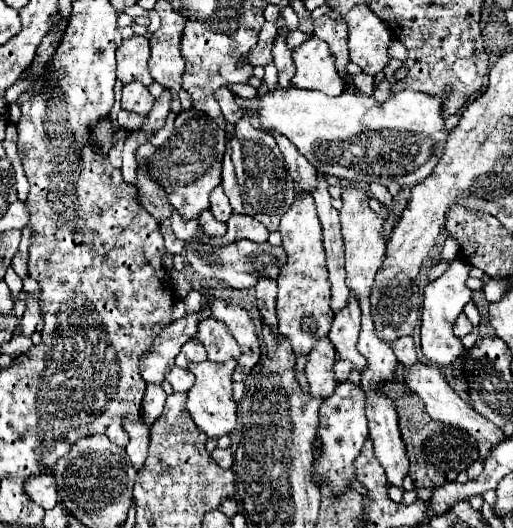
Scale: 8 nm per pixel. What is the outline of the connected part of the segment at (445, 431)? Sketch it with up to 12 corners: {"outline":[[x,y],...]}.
{"outline":[[417,394],[395,400],[417,488],[479,460],[473,438],[429,418]]}

